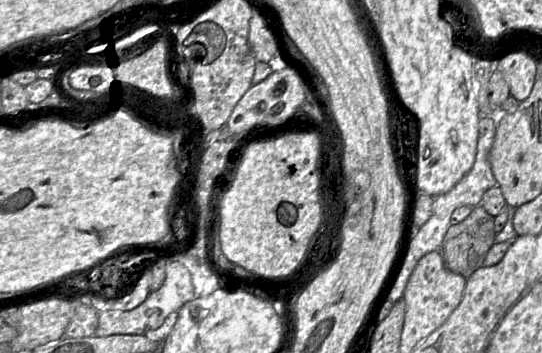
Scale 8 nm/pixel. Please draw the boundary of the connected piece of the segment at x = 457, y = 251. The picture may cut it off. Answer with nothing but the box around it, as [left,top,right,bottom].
[439,205,497,279]

